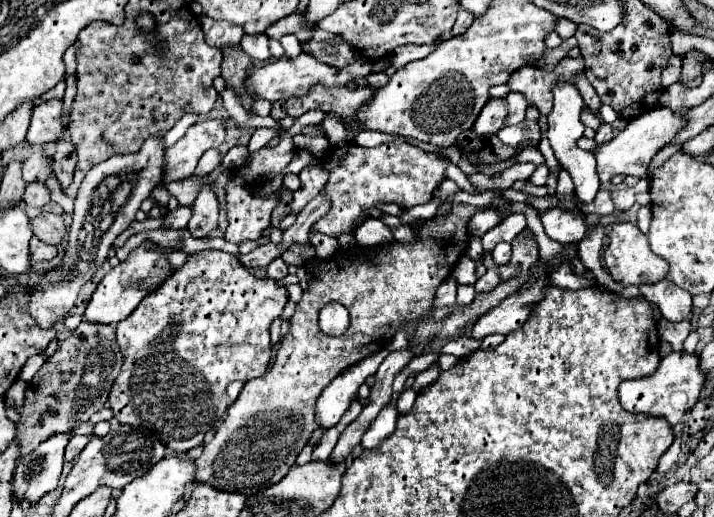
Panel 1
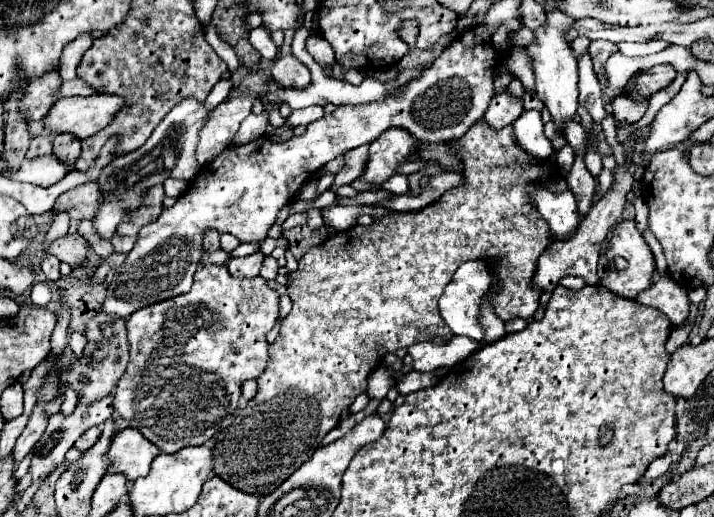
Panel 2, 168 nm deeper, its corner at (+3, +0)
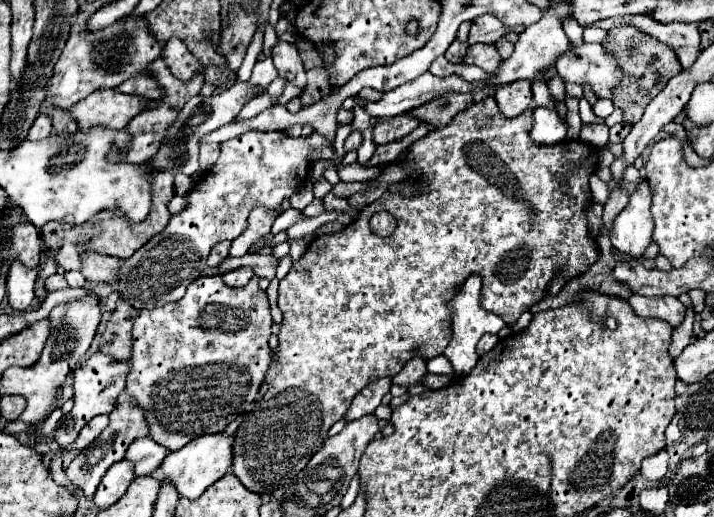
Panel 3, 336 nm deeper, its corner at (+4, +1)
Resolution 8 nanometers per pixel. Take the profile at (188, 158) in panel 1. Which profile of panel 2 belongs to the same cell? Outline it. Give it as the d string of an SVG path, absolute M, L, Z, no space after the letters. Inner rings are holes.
M238 92L228 102L218 104L200 132L200 144L196 152L200 166L210 164L210 160L214 160L224 148L228 148L240 128L240 122L250 114L254 100L256 98L250 92Z

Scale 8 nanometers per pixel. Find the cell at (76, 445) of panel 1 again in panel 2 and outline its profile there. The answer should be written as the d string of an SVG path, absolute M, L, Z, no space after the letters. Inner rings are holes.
M90 428L76 440L74 448L80 452L86 452L86 448L92 448L92 444L98 442L98 436L100 436L100 428Z

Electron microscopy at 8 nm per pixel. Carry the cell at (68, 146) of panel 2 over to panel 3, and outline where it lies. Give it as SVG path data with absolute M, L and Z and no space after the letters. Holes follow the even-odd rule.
M53 109L51 121L53 121L53 131L57 135L73 135L73 131L77 131L75 121L69 119L67 111L63 111L63 109Z

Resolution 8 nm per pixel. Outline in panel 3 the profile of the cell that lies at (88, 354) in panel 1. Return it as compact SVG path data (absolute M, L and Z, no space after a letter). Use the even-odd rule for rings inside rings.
M119 299L101 335L99 351L117 361L127 361L131 355L131 329L133 329L135 317L137 317L137 311L127 301Z

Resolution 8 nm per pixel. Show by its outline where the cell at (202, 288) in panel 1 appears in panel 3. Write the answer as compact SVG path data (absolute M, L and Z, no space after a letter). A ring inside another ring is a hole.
M203 275L195 279L181 301L141 311L133 327L133 351L129 359L129 375L125 393L141 407L149 423L149 437L161 443L167 451L177 451L197 435L223 431L237 415L247 411L257 397L259 385L265 379L271 363L267 345L271 335L271 313L267 293L259 289L259 277L253 277L245 287L229 287L221 275Z

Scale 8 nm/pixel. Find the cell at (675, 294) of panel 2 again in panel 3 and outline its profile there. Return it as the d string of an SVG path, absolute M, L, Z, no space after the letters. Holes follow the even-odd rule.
M633 293L629 297L629 303L633 307L633 311L641 317L659 317L665 319L667 323L671 323L673 327L677 327L679 323L683 323L685 319L685 305L673 297L673 295L663 295L663 297L643 297Z

